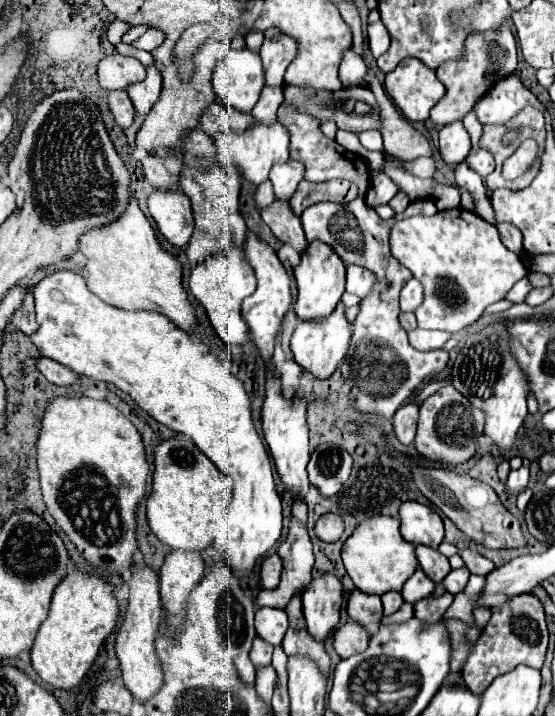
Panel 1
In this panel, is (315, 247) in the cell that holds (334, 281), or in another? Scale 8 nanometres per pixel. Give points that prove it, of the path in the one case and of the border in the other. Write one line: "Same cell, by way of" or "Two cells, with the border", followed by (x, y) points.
Same cell, by way of (323, 277)

